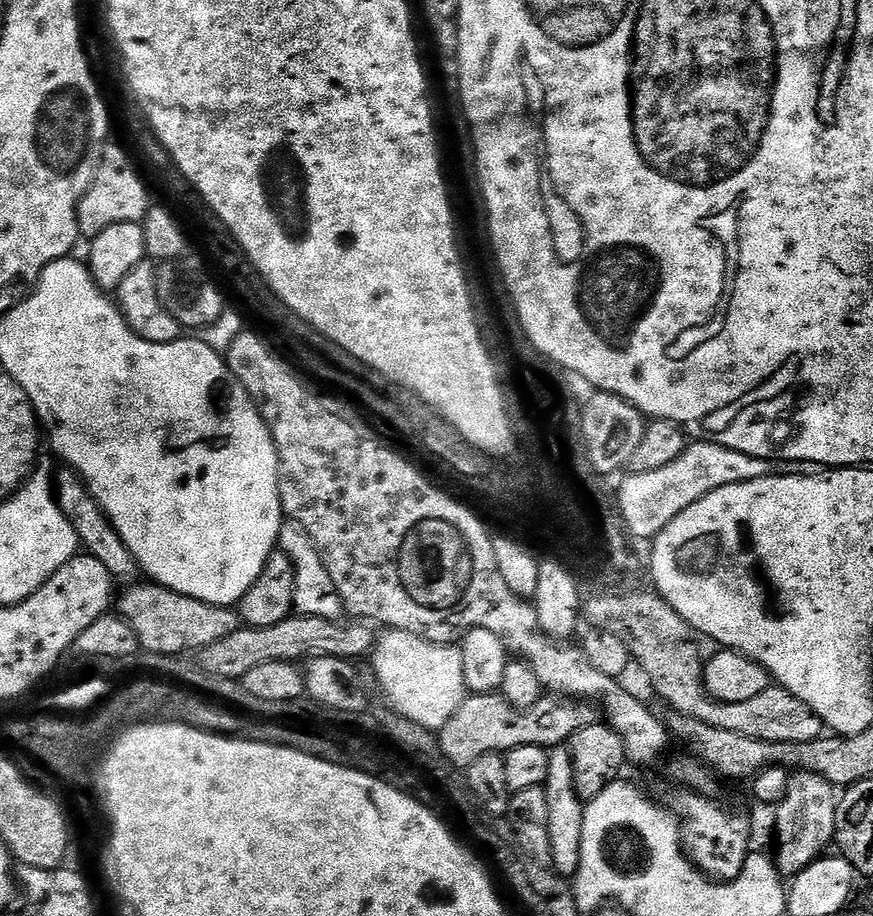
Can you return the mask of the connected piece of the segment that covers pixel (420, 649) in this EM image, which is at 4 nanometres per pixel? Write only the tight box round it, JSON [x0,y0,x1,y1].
[370,630,466,730]

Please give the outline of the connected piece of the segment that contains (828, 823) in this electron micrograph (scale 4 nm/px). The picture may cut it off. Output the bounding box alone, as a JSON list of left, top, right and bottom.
[774,770,838,877]

